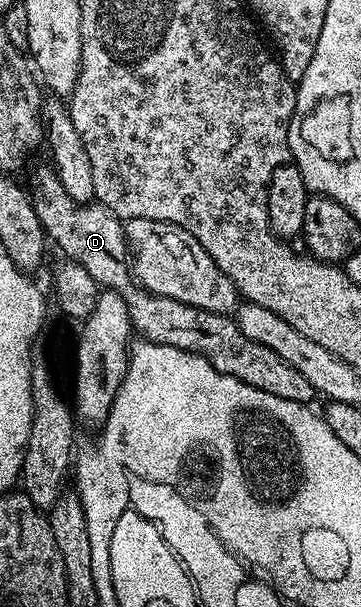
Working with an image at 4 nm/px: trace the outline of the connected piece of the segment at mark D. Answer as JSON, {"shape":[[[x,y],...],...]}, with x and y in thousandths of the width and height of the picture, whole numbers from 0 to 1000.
{"shape":[[[122,269],[100,275],[97,287],[86,292],[86,305],[80,303],[80,320],[91,346],[102,351],[139,402],[152,402],[183,428],[235,440],[235,446],[247,446],[247,453],[258,453],[263,465],[288,478],[341,488],[357,512],[363,540],[393,560],[543,582],[607,614],[634,618],[645,624],[668,624],[690,631],[690,638],[745,644],[745,651],[842,664],[875,659],[878,649],[856,624],[812,611],[812,605],[801,605],[789,591],[745,578],[745,572],[701,565],[637,521],[504,502],[499,496],[465,489],[432,489],[377,468],[363,455],[343,366],[316,357],[288,338],[227,338],[191,328],[180,308],[169,308],[169,295],[158,295],[139,270]]]}

